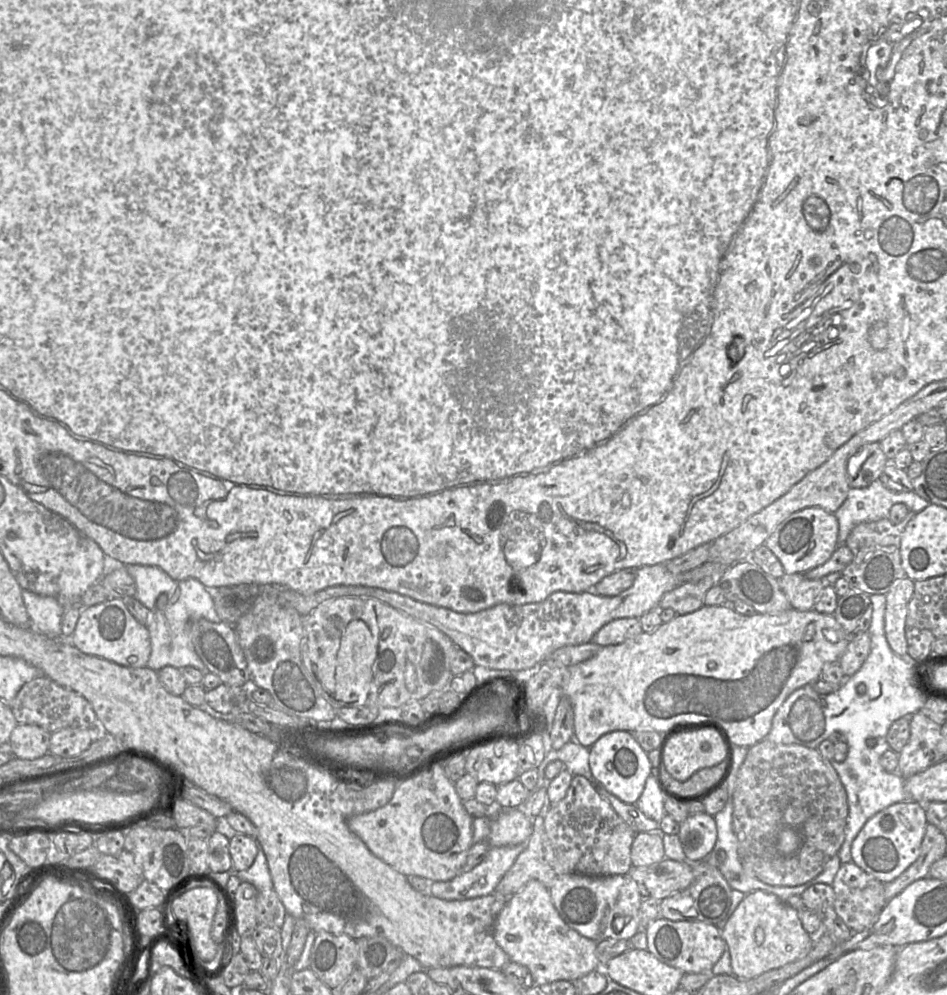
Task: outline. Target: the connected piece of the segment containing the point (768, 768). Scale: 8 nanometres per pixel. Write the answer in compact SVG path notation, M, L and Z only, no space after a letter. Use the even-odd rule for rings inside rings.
M766 738L761 740L748 748L731 799L732 827L738 840L739 860L749 875L766 884L786 887L805 884L823 871L845 839L847 794L830 761L824 759L817 749L799 744L777 744ZM783 827L798 828L802 833L803 844L794 854L782 855L777 850L777 835Z

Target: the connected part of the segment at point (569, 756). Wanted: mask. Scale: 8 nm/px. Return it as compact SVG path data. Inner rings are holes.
M569 741L558 750L549 749L543 761L537 767L541 781L544 781L546 766L556 760L564 763L572 776L584 776L591 784L597 786L597 780L593 777L589 767L589 748L580 745L578 742Z

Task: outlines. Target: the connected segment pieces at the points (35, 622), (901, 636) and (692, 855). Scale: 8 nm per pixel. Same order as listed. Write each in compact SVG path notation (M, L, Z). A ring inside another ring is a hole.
M22 591L22 599L31 621L31 628L50 638L60 638L61 623L66 611L64 603L51 596Z
M905 577L897 581L886 594L885 636L892 651L900 657L908 654L905 622L913 592L914 581Z
M707 813L689 815L680 824L678 837L688 862L700 862L713 850L717 839L714 816Z

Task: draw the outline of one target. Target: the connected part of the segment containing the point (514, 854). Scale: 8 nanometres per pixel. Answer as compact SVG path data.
M525 844L491 847L483 861L471 871L462 871L447 881L434 881L432 895L444 900L464 900L494 893L524 848Z

